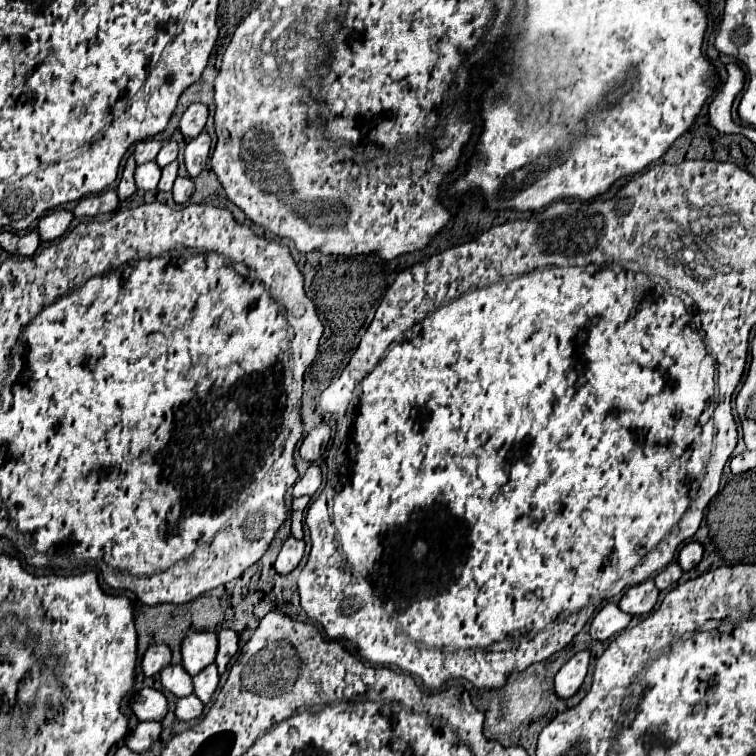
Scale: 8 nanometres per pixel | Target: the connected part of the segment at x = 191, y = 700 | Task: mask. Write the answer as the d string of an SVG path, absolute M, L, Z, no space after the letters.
M190 694L186 698L180 698L176 702L176 716L180 720L196 720L202 716L202 710L204 710L204 704L200 702L200 698L196 694Z

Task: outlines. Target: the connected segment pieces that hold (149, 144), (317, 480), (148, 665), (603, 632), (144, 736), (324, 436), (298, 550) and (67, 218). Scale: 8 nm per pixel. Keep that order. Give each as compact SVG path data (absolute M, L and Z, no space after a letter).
M142 140L134 148L134 158L136 158L138 164L152 162L156 158L156 154L158 154L160 148L162 148L162 142L158 142L158 140Z
M310 464L310 468L306 470L306 474L294 484L292 496L294 496L294 498L300 498L300 496L314 496L316 490L320 488L320 484L322 484L320 468L318 468L316 464Z
M154 644L146 650L144 658L142 658L142 668L146 676L158 674L164 670L164 666L170 666L172 662L172 650L166 644Z
M606 604L592 620L590 636L596 640L606 640L618 632L622 632L630 624L632 616L622 612L618 604Z
M140 722L132 736L128 738L126 746L132 752L146 752L156 740L160 740L162 734L162 724L160 722Z
M320 424L316 426L302 442L300 446L300 458L308 460L308 462L316 462L322 452L326 450L326 444L330 440L330 426L328 424Z
M290 536L284 542L284 546L276 558L276 564L274 564L276 572L278 574L290 574L300 564L302 556L304 556L304 540L296 540Z
M56 210L56 212L50 212L50 214L42 216L40 222L38 222L40 238L44 242L60 238L66 232L66 228L70 226L72 218L74 218L74 214L70 210Z

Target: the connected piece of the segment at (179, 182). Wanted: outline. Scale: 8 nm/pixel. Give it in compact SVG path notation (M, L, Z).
M176 178L176 182L174 182L174 188L172 188L172 194L174 194L174 200L178 202L178 204L182 204L182 202L186 202L190 196L192 196L192 192L194 192L194 182L190 180L190 178Z

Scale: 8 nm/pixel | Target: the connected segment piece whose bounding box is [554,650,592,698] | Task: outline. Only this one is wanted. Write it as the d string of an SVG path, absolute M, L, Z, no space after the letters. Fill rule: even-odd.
M580 650L578 654L574 654L562 668L560 672L556 674L556 694L560 698L570 698L578 692L578 688L582 686L584 682L584 676L586 676L586 670L588 670L588 664L590 664L590 650Z

